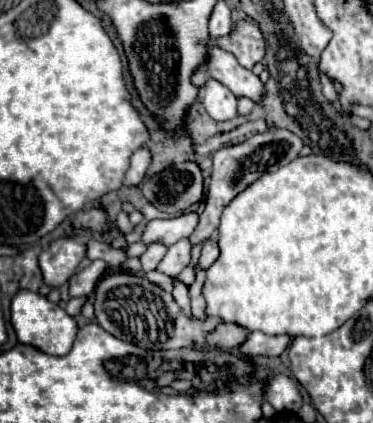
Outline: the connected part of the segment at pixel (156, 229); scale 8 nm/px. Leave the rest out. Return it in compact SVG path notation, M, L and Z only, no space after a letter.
M183 213L173 219L153 219L147 223L145 233L143 233L143 243L163 243L163 245L173 245L183 237L189 237L199 223L199 213Z

